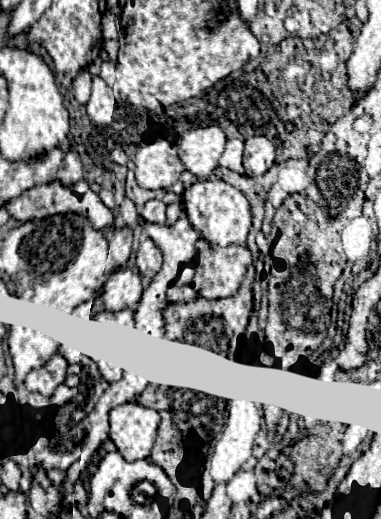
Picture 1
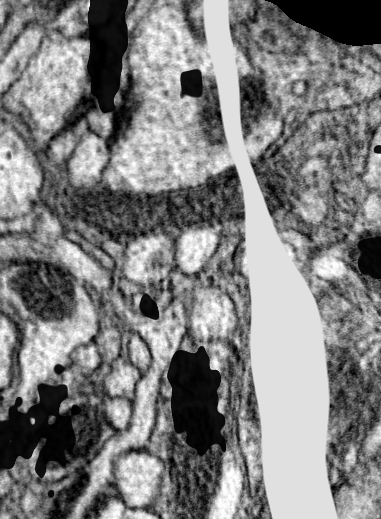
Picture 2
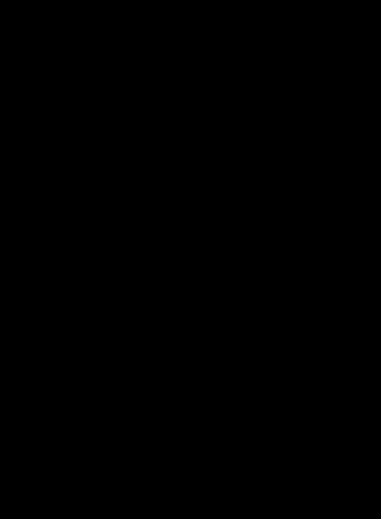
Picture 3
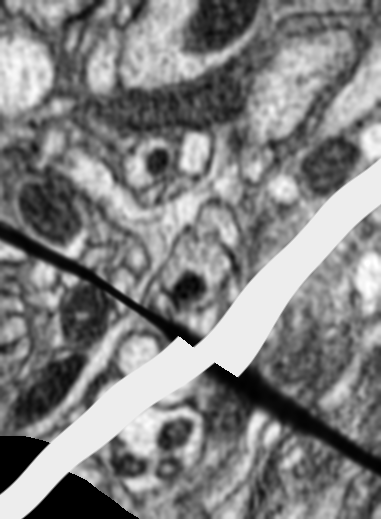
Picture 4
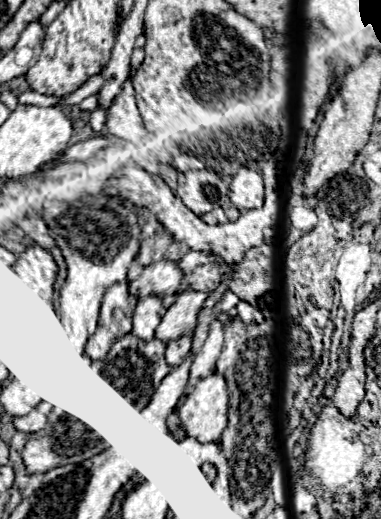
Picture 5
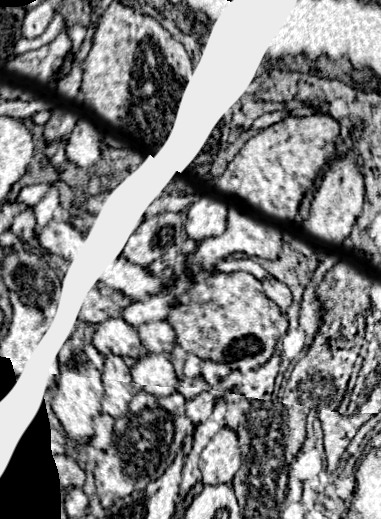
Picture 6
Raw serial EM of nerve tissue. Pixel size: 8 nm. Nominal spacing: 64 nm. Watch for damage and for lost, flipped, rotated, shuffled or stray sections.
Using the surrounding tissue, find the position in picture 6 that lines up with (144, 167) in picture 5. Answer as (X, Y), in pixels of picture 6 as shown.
(68, 213)

